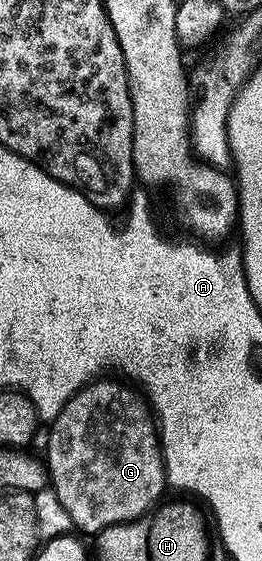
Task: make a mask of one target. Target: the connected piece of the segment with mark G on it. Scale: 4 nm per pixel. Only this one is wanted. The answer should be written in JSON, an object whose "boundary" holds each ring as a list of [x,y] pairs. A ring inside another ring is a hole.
{"boundary":[[[113,377],[94,379],[65,402],[48,427],[49,444],[45,447],[44,455],[48,482],[59,497],[63,509],[67,509],[67,517],[71,517],[78,532],[96,533],[111,525],[130,523],[150,510],[162,498],[160,495],[167,491],[165,462],[161,456],[156,422],[146,400],[128,382]]]}

